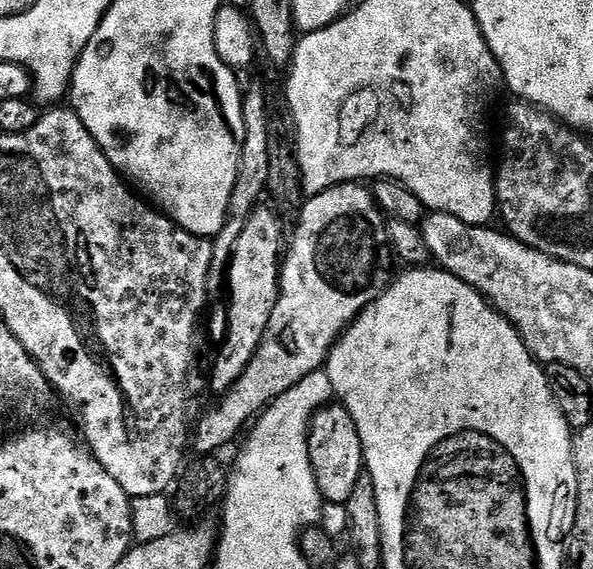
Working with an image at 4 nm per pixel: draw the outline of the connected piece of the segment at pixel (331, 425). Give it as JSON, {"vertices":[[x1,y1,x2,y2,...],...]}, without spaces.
{"vertices":[[332,402,320,410,309,426,309,462,313,466,313,478,317,478,319,493,328,505,346,506,357,478,365,475,361,434,357,434,357,422,349,410,338,402]]}

